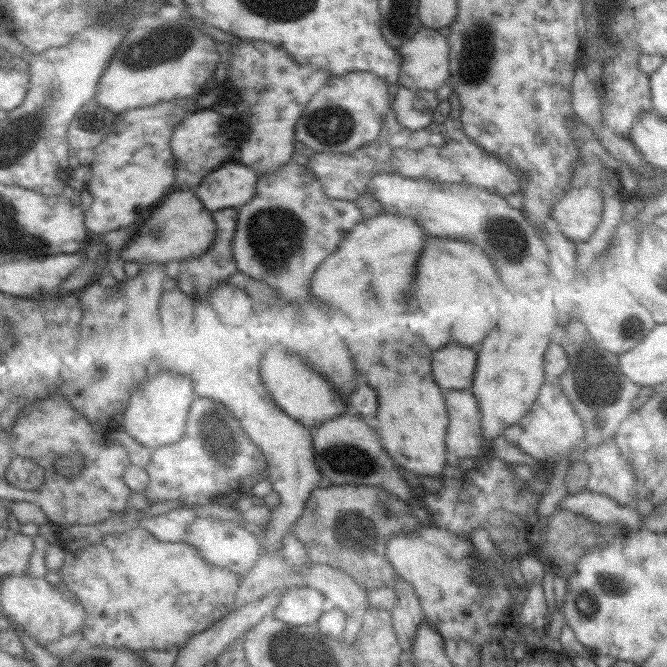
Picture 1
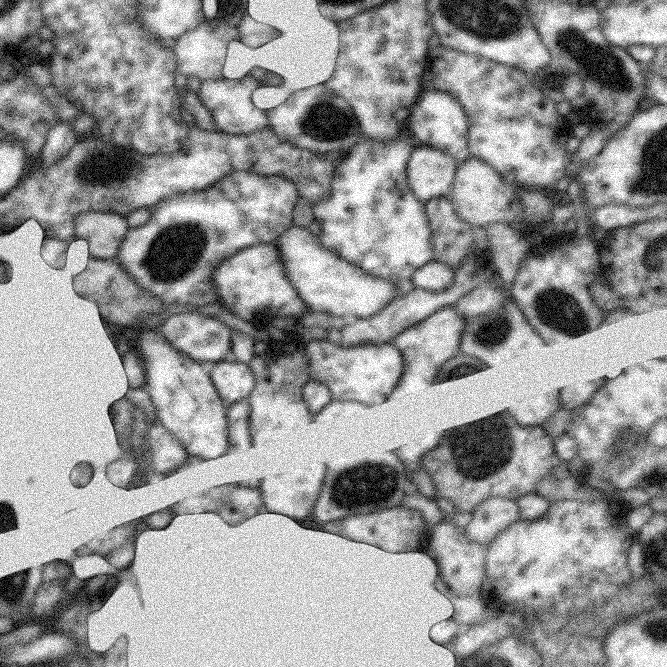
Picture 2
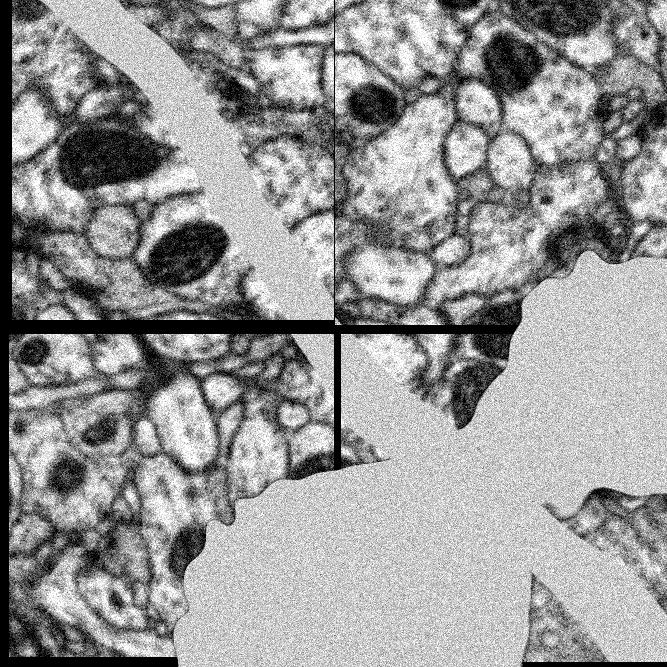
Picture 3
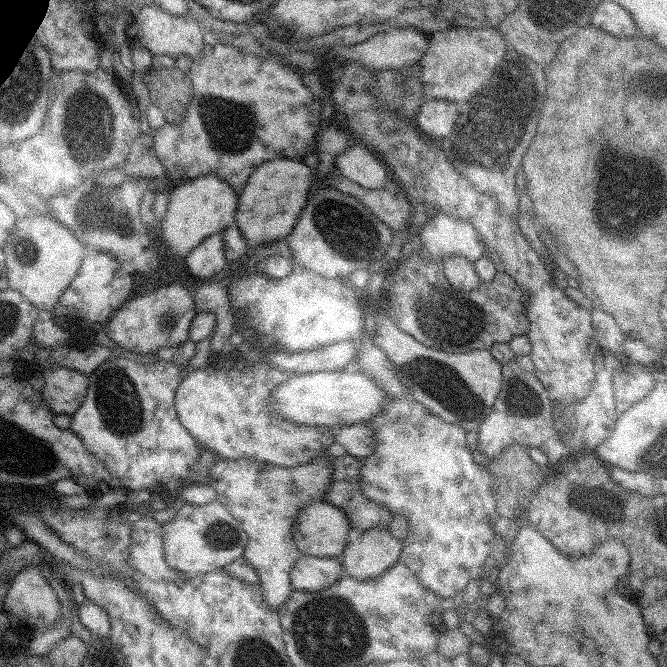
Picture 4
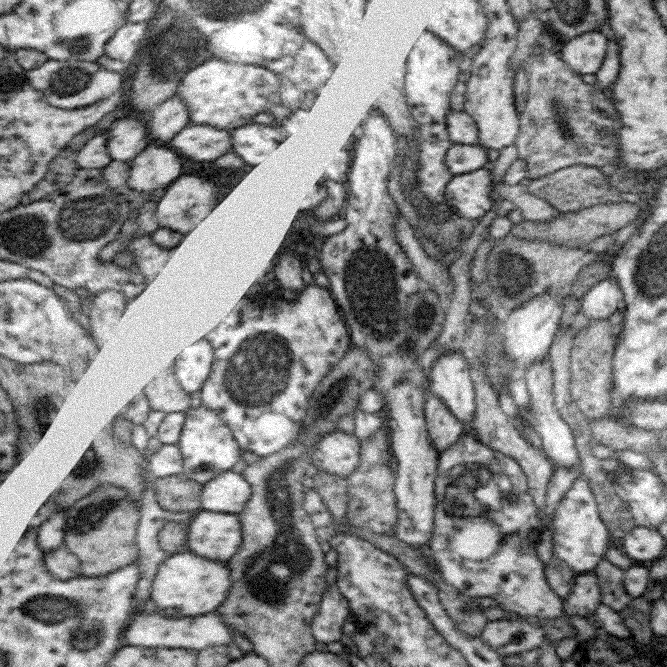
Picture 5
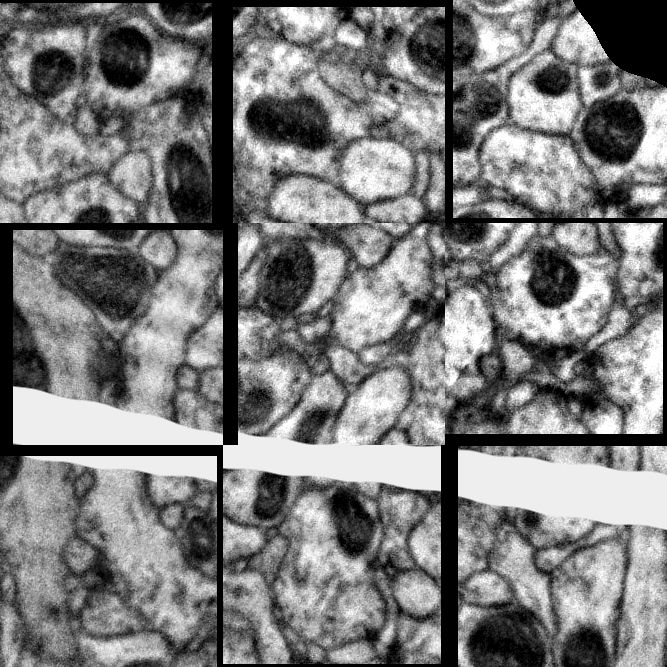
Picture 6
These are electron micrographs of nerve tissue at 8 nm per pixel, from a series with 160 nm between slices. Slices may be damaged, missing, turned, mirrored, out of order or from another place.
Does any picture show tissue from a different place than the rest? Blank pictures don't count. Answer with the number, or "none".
5

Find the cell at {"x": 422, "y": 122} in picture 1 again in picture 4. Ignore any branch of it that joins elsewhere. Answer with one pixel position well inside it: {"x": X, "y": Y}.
{"x": 146, "y": 552}

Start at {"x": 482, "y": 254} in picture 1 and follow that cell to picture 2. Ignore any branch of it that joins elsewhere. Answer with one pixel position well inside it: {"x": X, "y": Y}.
{"x": 252, "y": 286}

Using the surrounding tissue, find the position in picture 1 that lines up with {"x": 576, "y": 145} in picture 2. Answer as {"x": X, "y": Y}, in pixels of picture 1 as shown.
{"x": 74, "y": 195}

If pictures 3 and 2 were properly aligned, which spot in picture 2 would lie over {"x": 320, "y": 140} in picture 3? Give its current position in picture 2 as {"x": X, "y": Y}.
{"x": 269, "y": 167}

